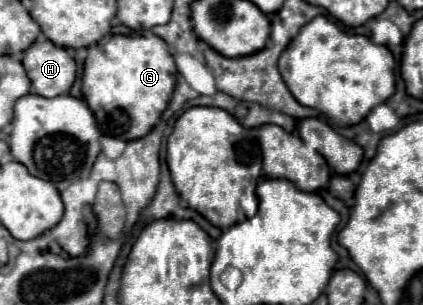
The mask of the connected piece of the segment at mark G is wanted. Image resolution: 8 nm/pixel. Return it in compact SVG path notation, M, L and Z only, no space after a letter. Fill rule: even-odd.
M112 35L88 49L82 75L82 95L94 111L104 135L134 141L144 137L160 119L176 85L176 65L168 45L156 37Z

